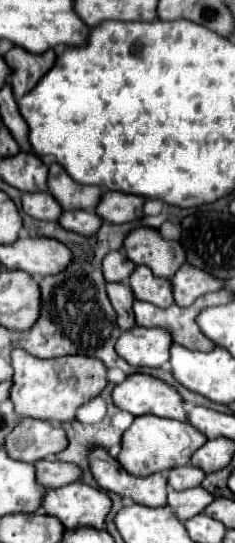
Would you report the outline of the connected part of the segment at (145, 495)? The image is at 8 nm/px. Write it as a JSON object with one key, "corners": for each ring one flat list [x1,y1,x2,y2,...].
{"corners":[[104,448,92,450,90,468,100,488,132,498,134,502,148,508,166,506,168,482,164,474,152,474,148,478,132,476,118,464,118,460,108,456]]}

